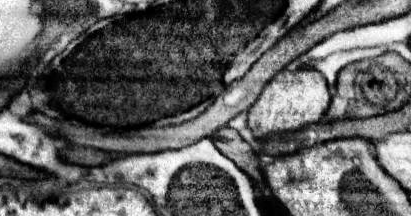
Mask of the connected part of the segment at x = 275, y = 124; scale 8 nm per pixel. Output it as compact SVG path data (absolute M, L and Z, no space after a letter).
M283 69L265 85L259 99L249 109L249 129L257 139L299 131L311 123L319 123L329 107L329 101L329 87L327 81L323 81L321 73L315 73L313 69Z

